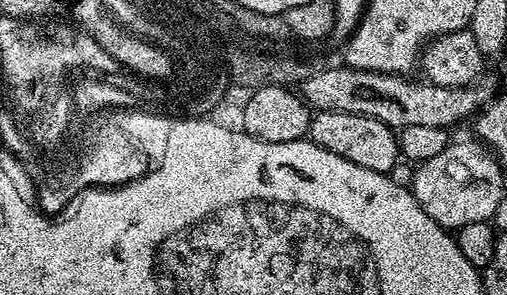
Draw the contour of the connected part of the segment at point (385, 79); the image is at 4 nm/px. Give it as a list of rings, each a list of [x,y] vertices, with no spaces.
[[[332,67],[327,70],[317,70],[308,72],[302,79],[303,89],[301,96],[312,110],[324,113],[330,109],[341,111],[342,113],[360,113],[366,117],[377,119],[385,123],[393,130],[401,130],[410,125],[417,127],[441,127],[450,130],[451,125],[458,121],[474,118],[484,105],[489,101],[489,94],[483,89],[478,89],[478,84],[461,86],[454,89],[449,86],[437,86],[432,81],[419,79],[410,81],[412,78],[398,73],[378,73],[377,71],[365,71],[364,69],[353,69],[350,67]]]

